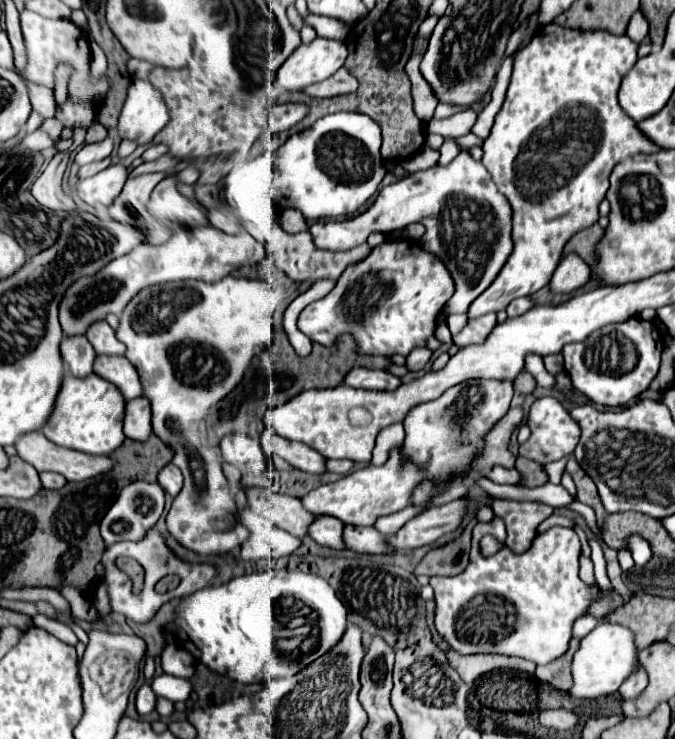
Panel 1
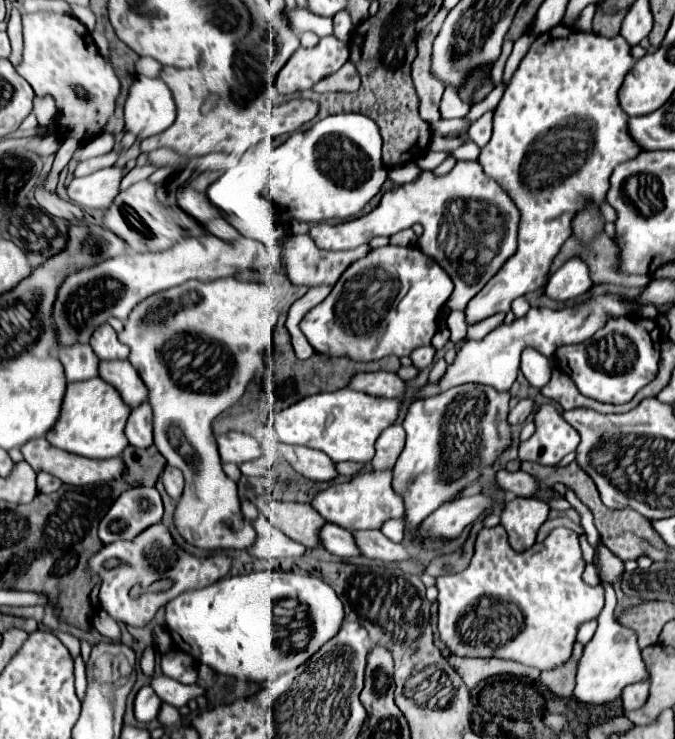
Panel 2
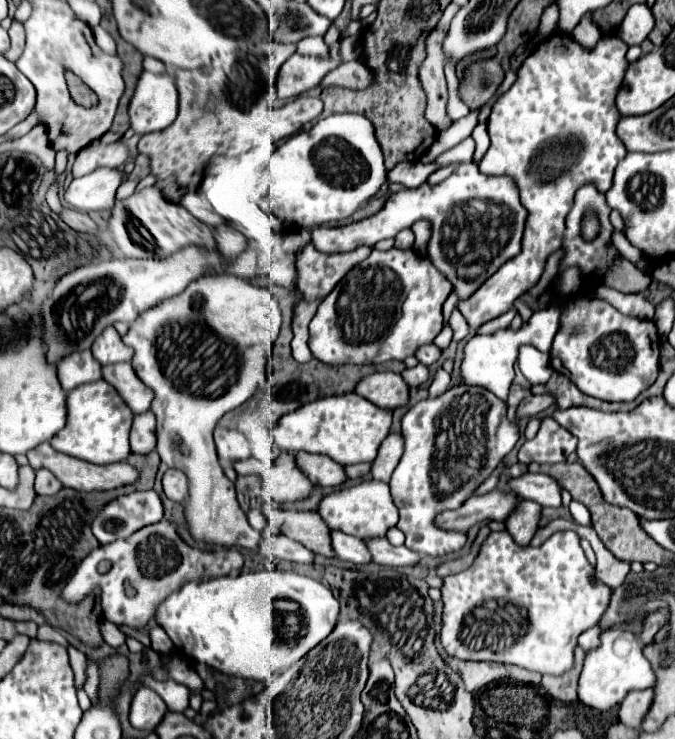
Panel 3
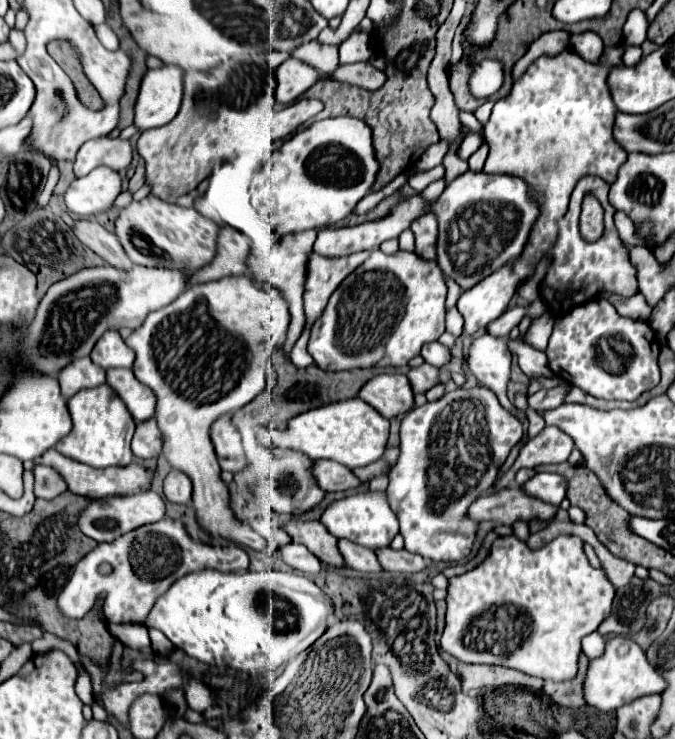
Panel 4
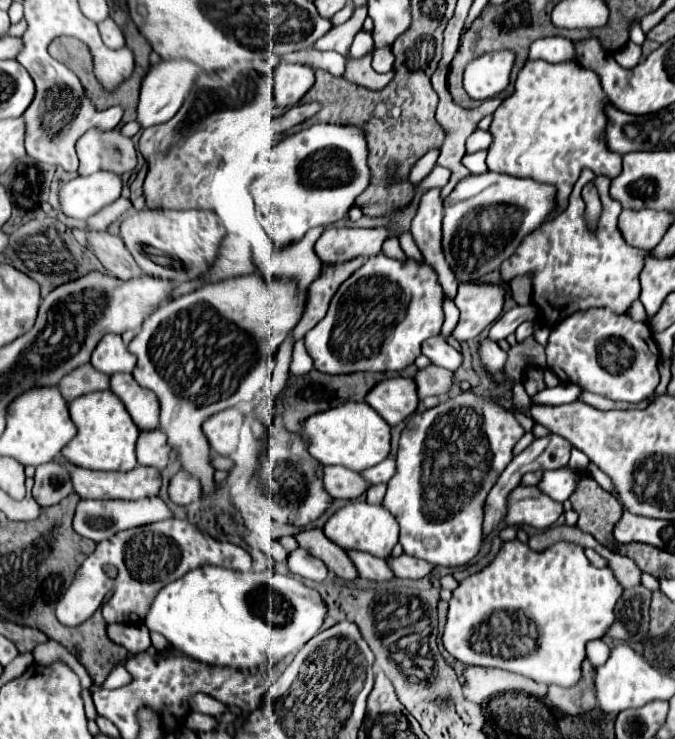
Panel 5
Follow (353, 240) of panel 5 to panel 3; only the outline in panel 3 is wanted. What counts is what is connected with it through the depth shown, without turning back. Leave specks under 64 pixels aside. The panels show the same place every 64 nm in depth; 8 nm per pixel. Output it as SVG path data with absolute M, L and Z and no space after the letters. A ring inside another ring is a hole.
M460 164L450 178L434 188L426 182L420 188L392 194L384 208L366 220L340 228L312 228L312 244L324 254L350 252L358 246L374 248L376 242L396 238L400 230L410 228L416 220L430 220L433 231L427 256L452 282L460 300L464 300L478 290L478 286L488 280L504 262L520 254L526 218L528 210L520 202L518 184L514 178L486 176L474 164Z

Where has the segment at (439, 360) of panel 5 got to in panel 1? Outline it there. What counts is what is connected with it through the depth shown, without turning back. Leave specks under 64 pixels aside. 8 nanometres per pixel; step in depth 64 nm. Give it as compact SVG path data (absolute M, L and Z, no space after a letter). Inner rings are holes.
M414 348L414 350L408 354L408 358L406 358L408 370L414 370L414 372L422 370L422 368L428 364L430 356L432 356L432 350L430 350L430 348Z

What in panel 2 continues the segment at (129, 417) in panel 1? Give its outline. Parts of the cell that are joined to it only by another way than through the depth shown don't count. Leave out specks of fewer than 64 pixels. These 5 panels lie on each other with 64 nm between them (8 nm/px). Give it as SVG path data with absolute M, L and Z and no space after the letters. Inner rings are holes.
M142 404L132 410L126 424L126 438L134 448L150 448L154 444L152 436L152 408L150 404Z

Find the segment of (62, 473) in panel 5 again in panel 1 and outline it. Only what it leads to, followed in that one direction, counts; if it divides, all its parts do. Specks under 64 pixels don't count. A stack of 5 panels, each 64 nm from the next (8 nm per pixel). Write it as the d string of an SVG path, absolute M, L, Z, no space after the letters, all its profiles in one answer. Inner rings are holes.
M42 472L40 482L42 482L42 488L46 488L46 490L60 490L66 484L66 478L62 478L62 474Z

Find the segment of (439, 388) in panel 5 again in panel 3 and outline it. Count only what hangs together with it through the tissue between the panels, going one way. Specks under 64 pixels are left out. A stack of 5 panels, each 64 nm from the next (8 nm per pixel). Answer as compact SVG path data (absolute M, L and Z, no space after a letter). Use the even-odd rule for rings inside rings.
M418 364L416 368L406 368L406 370L402 372L402 378L406 378L408 386L418 388L418 386L422 386L424 382L430 380L430 370L428 370L424 364Z

